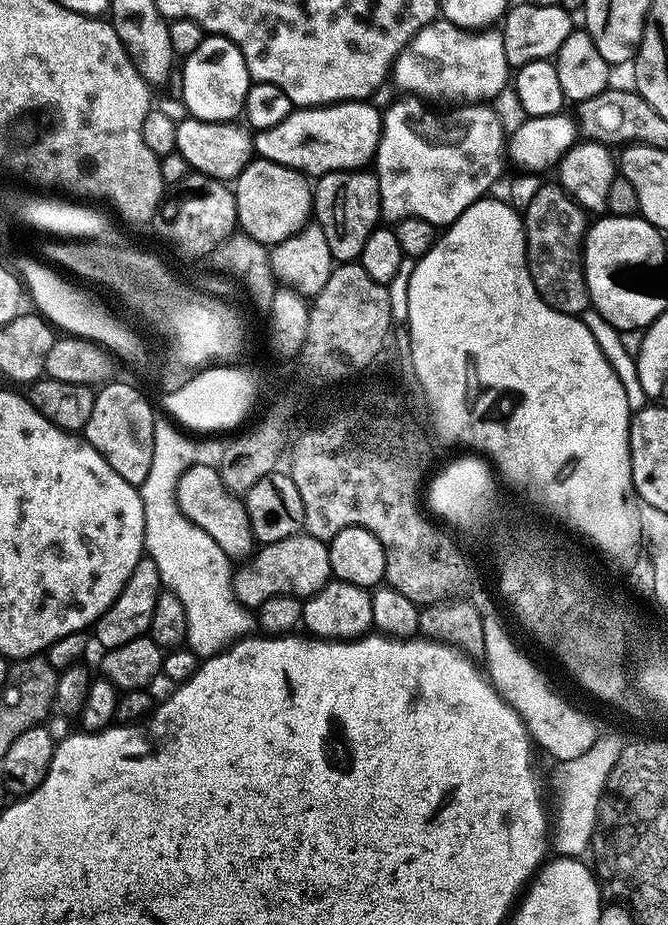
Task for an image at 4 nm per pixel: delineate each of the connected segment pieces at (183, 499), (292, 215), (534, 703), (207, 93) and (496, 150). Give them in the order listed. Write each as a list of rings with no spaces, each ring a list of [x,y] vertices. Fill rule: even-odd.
[[[197,462],[186,469],[177,486],[177,504],[192,523],[218,542],[232,562],[240,562],[253,555],[257,538],[252,532],[248,511],[243,499],[224,485],[224,478],[215,467]]]
[[[253,158],[234,181],[236,223],[250,238],[273,246],[303,231],[313,215],[313,185],[303,172],[278,162]]]
[[[486,610],[482,620],[485,650],[482,662],[486,664],[484,670],[487,679],[499,696],[516,711],[531,741],[558,762],[570,761],[584,754],[598,735],[595,722],[550,686],[539,668],[518,650],[501,618],[494,611]]]
[[[208,34],[202,46],[186,57],[183,64],[184,77],[180,84],[184,87],[182,101],[188,108],[189,117],[211,124],[222,124],[235,121],[243,113],[250,77],[239,46],[225,36]]]
[[[400,98],[404,100],[396,100],[393,102],[392,105],[389,106],[387,109],[386,107],[383,109],[382,112],[382,127],[380,129],[380,141],[378,142],[378,146],[376,147],[376,155],[374,157],[374,171],[376,173],[376,177],[378,178],[378,190],[380,191],[380,215],[383,217],[385,221],[388,222],[399,222],[402,220],[425,220],[426,222],[430,222],[431,224],[435,224],[437,226],[447,226],[456,221],[462,213],[465,212],[465,210],[468,209],[469,206],[472,205],[472,203],[475,200],[479,200],[481,198],[487,197],[489,195],[488,192],[492,188],[492,183],[495,182],[496,179],[500,176],[500,171],[503,170],[504,164],[506,165],[506,128],[504,132],[504,128],[502,125],[500,125],[500,120],[498,117],[496,117],[496,112],[494,109],[492,109],[492,106],[485,106],[483,103],[478,104],[469,104],[467,106],[456,106],[453,107],[451,110],[444,110],[448,112],[431,112],[429,105],[425,103],[425,101],[419,99],[419,98]]]

